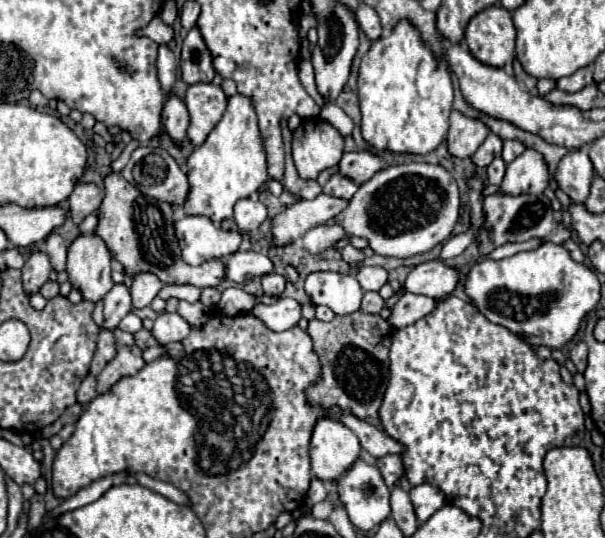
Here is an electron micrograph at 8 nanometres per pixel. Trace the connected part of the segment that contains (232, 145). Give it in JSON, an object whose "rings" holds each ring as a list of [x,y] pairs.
{"rings":[[[233,95],[221,121],[207,135],[205,143],[197,147],[187,159],[187,177],[191,191],[183,203],[187,215],[205,215],[215,225],[233,215],[233,205],[255,193],[263,183],[269,181],[267,157],[259,137],[257,115],[249,97]]]}

